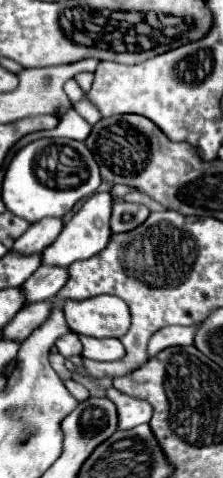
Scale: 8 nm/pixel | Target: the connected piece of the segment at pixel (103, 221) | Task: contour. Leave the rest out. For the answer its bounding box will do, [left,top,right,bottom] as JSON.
[43,193,113,267]

